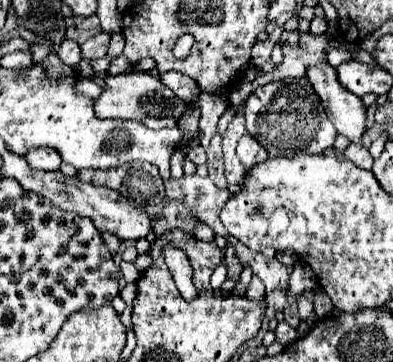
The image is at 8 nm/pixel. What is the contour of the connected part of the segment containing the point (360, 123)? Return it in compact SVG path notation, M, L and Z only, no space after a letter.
M330 63L312 65L306 73L314 91L322 99L324 111L336 131L348 137L350 143L358 143L366 133L366 107L362 99L338 83L336 69Z

